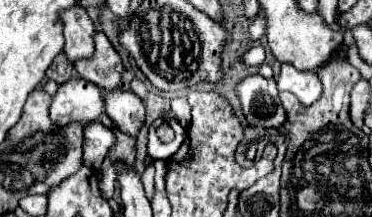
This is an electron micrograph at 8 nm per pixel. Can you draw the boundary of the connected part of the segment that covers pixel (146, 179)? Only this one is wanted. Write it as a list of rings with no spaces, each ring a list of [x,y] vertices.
[[[154,160],[150,165],[145,168],[144,173],[141,176],[141,181],[143,183],[144,191],[149,200],[153,198],[154,195],[154,175],[155,168],[153,165]]]

